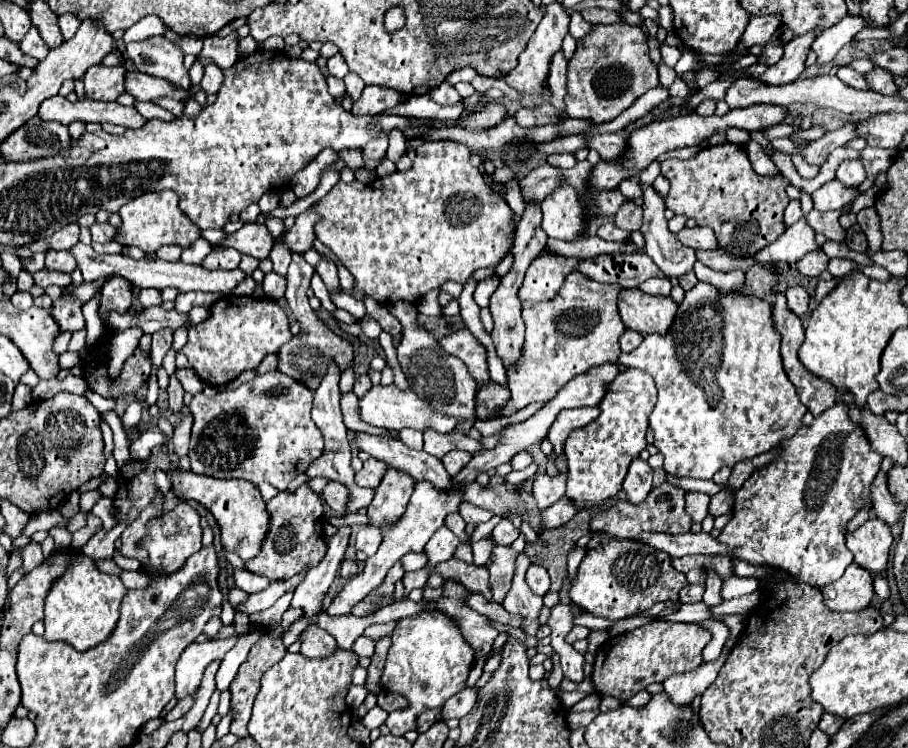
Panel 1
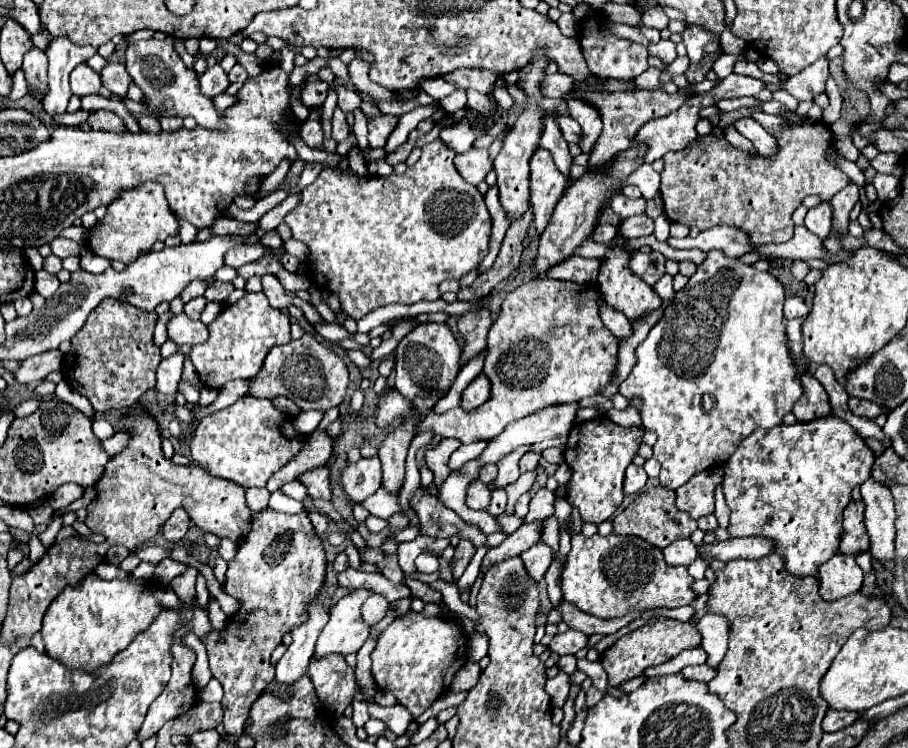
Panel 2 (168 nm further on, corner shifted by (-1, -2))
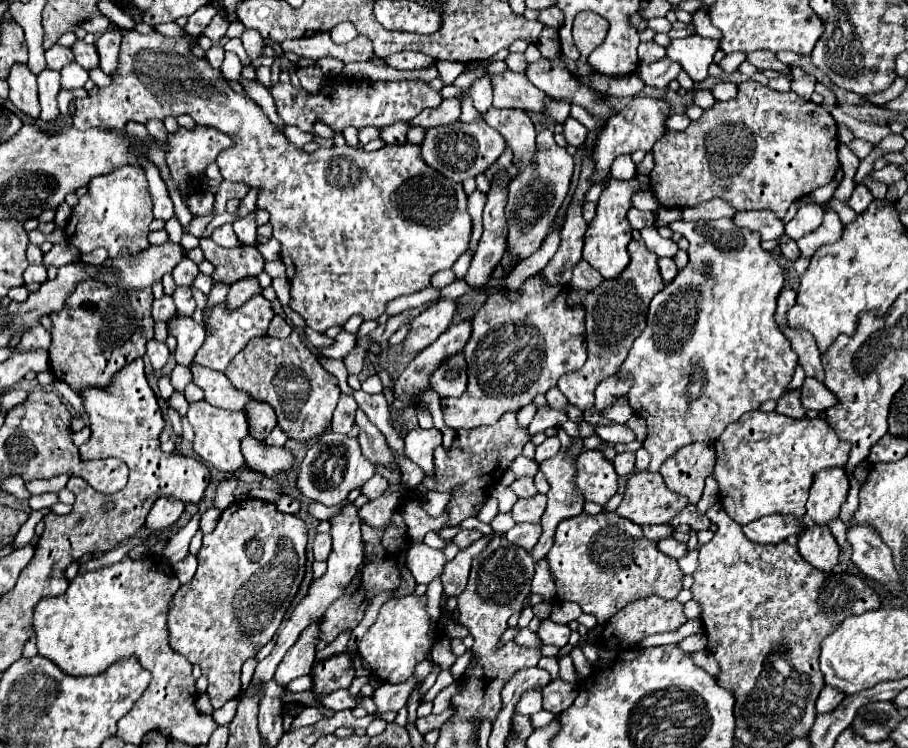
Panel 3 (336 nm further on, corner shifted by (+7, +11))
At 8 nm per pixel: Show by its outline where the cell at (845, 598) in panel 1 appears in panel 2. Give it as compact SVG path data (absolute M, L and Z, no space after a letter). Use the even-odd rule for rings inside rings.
M836 553L822 569L818 569L820 577L820 595L826 601L834 601L846 595L856 593L862 587L864 573L856 565L854 557L846 557L844 553Z

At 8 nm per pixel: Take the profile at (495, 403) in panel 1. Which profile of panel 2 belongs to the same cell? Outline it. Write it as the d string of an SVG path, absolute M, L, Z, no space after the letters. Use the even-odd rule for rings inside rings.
M480 373L464 391L462 391L462 403L460 407L464 411L472 411L476 407L480 407L482 403L486 403L490 397L490 381L486 379L484 373Z

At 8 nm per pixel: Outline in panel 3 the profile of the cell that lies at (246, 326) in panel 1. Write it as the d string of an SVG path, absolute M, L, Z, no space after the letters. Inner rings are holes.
M254 296L236 310L228 310L226 302L216 304L206 320L206 326L204 326L206 340L204 340L202 348L196 352L194 364L200 364L200 366L212 368L212 370L224 370L252 338L266 336L272 318L274 318L274 310L270 306L270 300L266 300L264 296Z

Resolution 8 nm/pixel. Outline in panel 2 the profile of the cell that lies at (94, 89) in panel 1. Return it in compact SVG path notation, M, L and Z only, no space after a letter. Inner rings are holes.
M80 63L72 73L70 73L70 87L74 89L74 95L84 97L90 93L98 93L98 89L102 87L100 83L100 75L90 69L88 65Z

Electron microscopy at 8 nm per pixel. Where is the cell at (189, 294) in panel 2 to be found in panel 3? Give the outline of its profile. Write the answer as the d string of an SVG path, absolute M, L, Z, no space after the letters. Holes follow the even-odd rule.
M186 258L182 264L178 264L178 268L174 268L172 276L178 286L192 286L194 278L198 276L198 264L192 262L190 258Z

